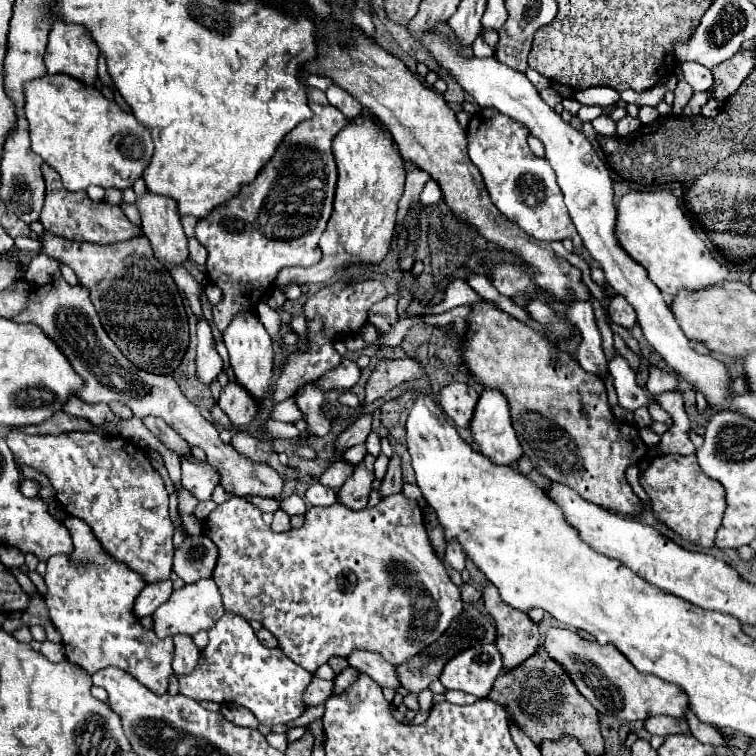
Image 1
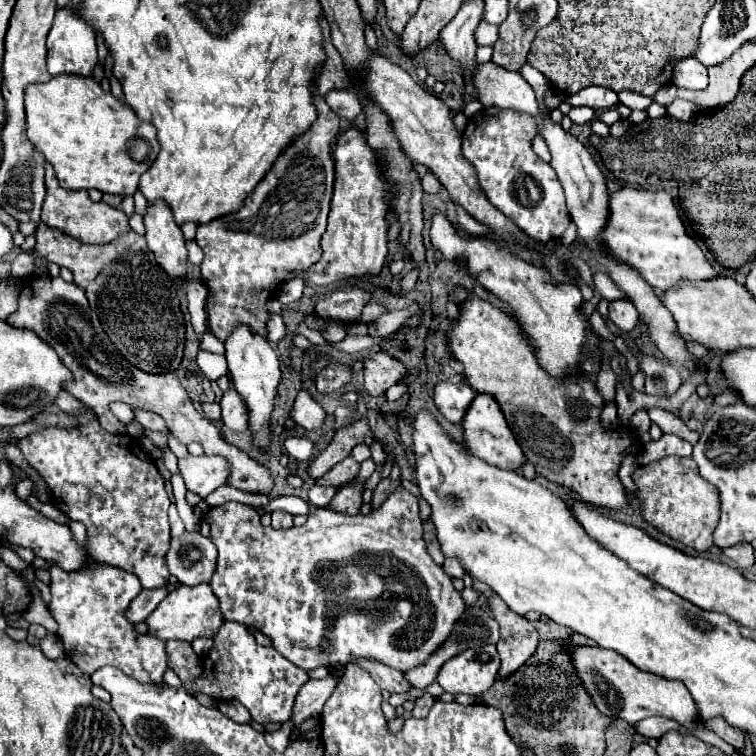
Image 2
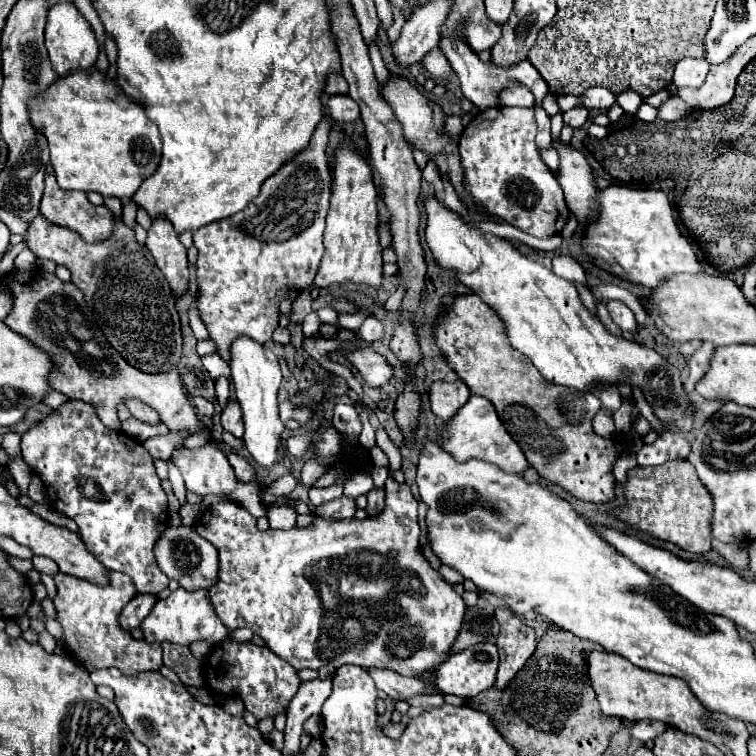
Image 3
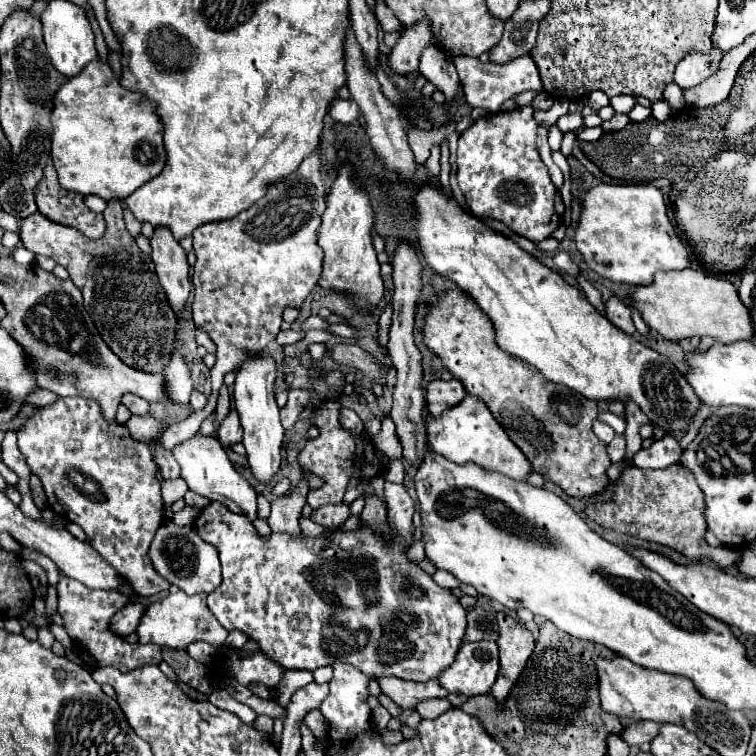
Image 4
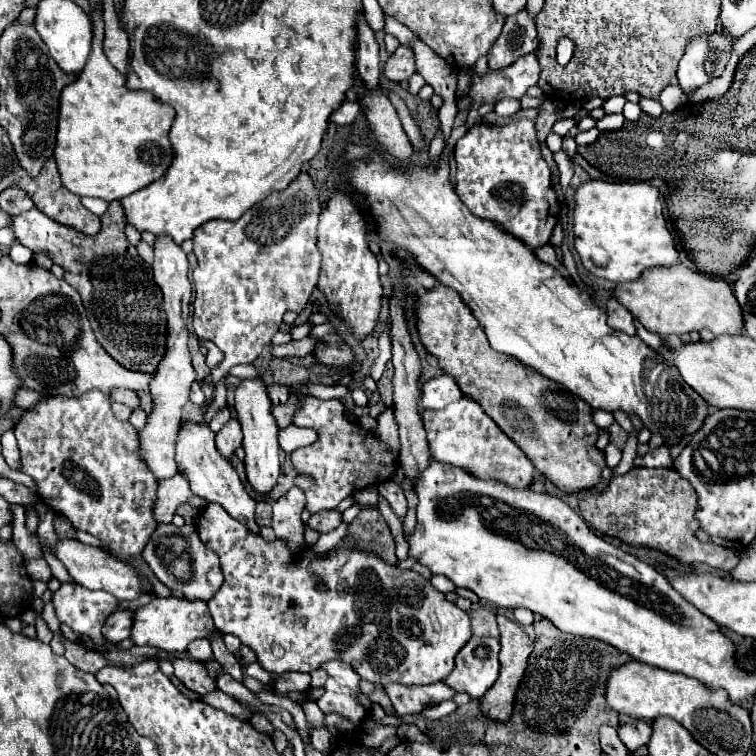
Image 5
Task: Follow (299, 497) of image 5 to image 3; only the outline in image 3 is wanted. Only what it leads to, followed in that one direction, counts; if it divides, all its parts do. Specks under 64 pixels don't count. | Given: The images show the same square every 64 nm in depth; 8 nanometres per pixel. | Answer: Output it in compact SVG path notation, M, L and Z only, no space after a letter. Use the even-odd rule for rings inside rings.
M310 458L310 460L306 460L306 464L304 464L304 468L302 468L302 478L300 478L300 482L310 488L324 472L328 472L328 468L330 468L330 464L320 462L318 458ZM276 506L276 508L270 508L268 520L270 520L270 528L290 530L296 526L296 512L290 506Z

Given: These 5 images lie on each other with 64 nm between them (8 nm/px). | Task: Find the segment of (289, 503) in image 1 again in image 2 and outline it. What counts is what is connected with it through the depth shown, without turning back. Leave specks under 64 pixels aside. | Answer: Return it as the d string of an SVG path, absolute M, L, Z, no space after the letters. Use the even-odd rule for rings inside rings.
M278 496L266 508L256 508L258 514L272 512L272 510L277 509L285 510L293 515L308 515L308 512L310 512L310 506L298 496Z

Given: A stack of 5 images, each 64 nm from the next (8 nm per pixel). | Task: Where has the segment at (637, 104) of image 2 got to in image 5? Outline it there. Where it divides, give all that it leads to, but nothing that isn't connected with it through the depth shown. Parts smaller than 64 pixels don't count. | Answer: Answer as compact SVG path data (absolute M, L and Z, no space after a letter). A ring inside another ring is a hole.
M612 96L612 98L608 98L606 102L604 102L604 110L608 112L608 114L618 114L618 112L622 112L624 110L624 104L626 104L628 100L624 98L624 96Z

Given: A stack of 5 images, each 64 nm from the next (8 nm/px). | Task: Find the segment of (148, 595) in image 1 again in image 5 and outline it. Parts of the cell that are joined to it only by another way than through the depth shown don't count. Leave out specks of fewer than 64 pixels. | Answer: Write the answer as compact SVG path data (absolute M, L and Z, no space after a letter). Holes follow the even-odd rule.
M116 610L104 624L102 632L106 640L118 644L124 638L128 638L132 632L132 614L134 614L132 610Z

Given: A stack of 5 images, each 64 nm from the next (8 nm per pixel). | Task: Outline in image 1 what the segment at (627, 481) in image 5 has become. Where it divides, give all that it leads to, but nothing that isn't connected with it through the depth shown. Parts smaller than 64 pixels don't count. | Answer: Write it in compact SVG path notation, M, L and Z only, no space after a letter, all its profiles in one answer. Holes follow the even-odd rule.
M694 454L690 456L658 456L652 460L650 468L640 476L640 484L652 498L652 510L660 522L670 526L682 538L710 548L714 546L714 536L720 528L724 514L724 488L716 480L700 472L700 464Z

